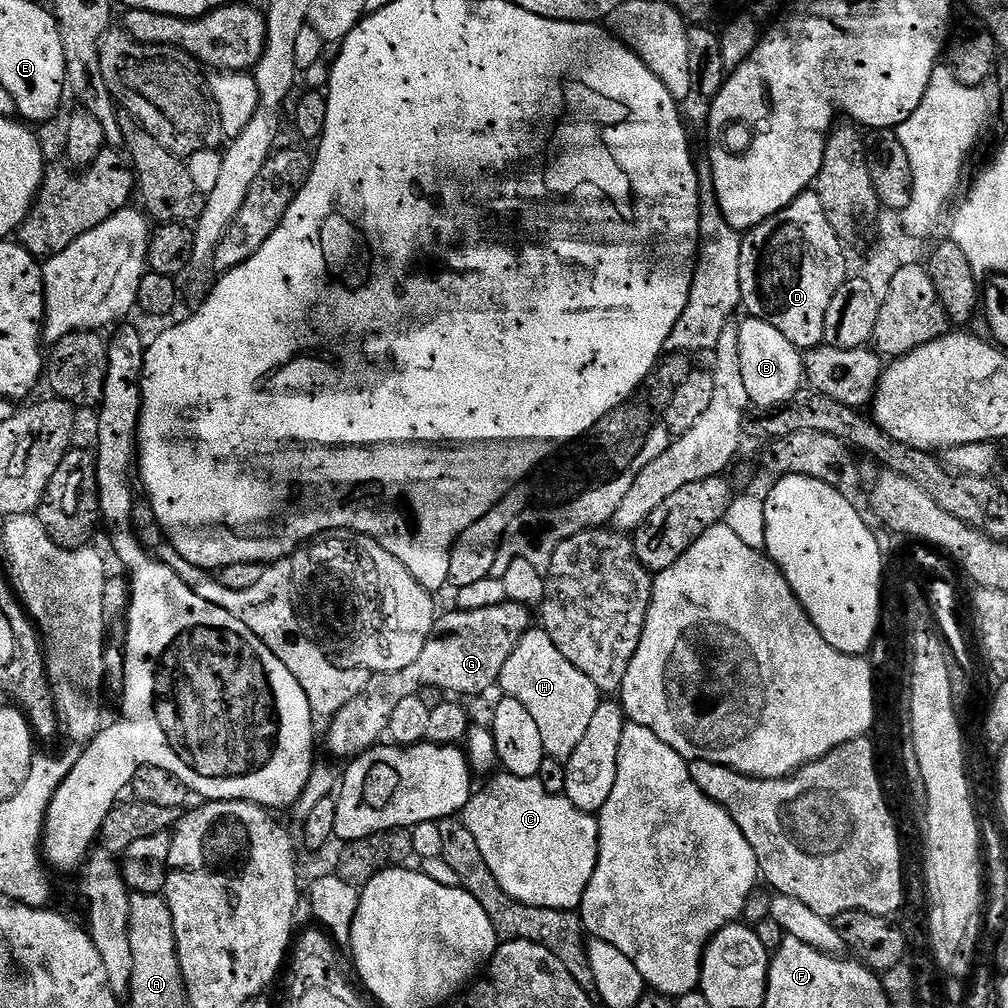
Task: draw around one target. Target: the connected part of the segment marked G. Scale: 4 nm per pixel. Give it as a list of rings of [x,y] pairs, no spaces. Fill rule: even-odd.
[[[505,602],[498,606],[486,606],[483,610],[451,610],[439,617],[432,631],[432,636],[422,646],[422,654],[418,659],[410,662],[403,670],[397,672],[378,672],[368,677],[366,690],[358,694],[358,698],[350,698],[342,710],[331,717],[332,729],[328,732],[328,748],[336,756],[348,756],[355,758],[361,752],[367,752],[369,748],[375,748],[381,743],[380,735],[384,736],[390,726],[390,718],[397,709],[398,702],[402,698],[419,696],[424,692],[423,688],[441,688],[444,692],[453,692],[453,697],[480,696],[487,688],[495,689],[500,679],[502,666],[506,666],[506,658],[514,654],[518,642],[528,633],[530,621],[528,621],[527,607],[511,602]]]

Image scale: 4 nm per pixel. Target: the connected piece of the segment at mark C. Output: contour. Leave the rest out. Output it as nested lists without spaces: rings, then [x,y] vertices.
[[[507,774],[493,775],[484,789],[473,791],[462,819],[470,840],[476,843],[475,851],[486,858],[490,874],[514,898],[535,908],[553,908],[559,912],[579,909],[586,886],[594,874],[600,849],[600,822],[593,813],[578,810],[561,794],[550,794],[538,778],[518,778]]]

